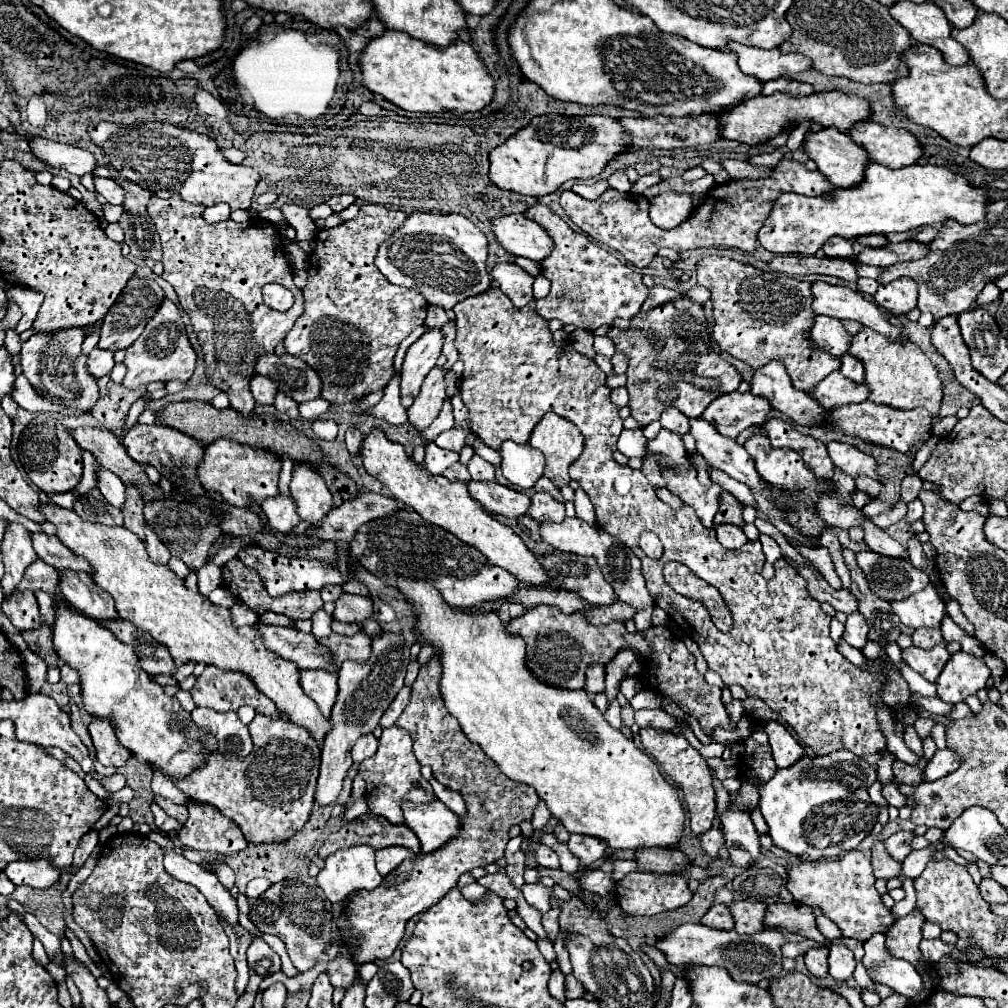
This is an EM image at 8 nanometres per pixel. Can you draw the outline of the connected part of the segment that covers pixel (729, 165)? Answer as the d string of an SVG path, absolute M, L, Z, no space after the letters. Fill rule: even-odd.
M723 159L721 167L729 173L731 179L741 179L741 177L757 179L761 175L769 175L769 169L755 167L755 165L749 165L747 161L737 161L737 159Z

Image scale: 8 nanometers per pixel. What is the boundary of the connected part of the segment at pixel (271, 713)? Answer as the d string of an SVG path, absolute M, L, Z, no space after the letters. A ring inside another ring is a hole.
M215 665L205 667L205 671L203 671L203 675L199 675L191 695L193 695L195 705L209 707L213 711L237 711L243 705L251 705L261 715L267 715L271 719L281 717L281 711L277 709L277 705L267 695L263 695L247 675L243 675L239 671L223 671Z

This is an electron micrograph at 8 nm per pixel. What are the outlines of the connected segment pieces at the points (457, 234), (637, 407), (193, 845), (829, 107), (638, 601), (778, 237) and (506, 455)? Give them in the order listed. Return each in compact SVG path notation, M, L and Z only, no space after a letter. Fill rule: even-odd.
M411 213L409 219L379 247L379 255L375 259L379 271L393 283L409 289L417 289L431 305L439 305L443 309L453 309L459 301L483 293L491 287L489 273L485 269L487 261L487 239L485 235L465 217L457 213L441 215L441 213Z
M683 297L651 311L641 311L641 315L631 319L627 331L617 327L609 331L609 339L617 351L629 357L629 407L631 417L643 427L657 421L665 407L675 407L687 417L701 417L715 397L735 391L741 383L741 373L731 363L713 351L711 345L703 343L703 339L693 339L693 333L699 333L699 325L703 327L707 323L701 309L701 305Z
M189 801L187 809L189 819L177 835L181 847L227 855L248 845L237 824L225 819L213 805Z
M829 91L829 93L815 93L809 97L791 97L785 93L773 93L769 97L757 95L753 99L741 101L739 105L731 107L729 111L723 111L717 115L719 119L719 133L725 139L735 139L739 143L747 145L757 145L773 139L781 129L785 129L791 121L801 123L803 119L809 119L813 123L819 123L823 127L837 127L841 133L847 133L857 121L867 119L869 105L855 97L855 95L845 95L841 91Z
M565 517L565 521L561 521L561 523L543 523L541 525L541 537L559 551L585 555L585 557L595 557L601 571L603 571L603 577L613 587L617 599L621 599L621 601L629 603L633 609L637 609L637 613L633 617L635 623L637 623L637 629L645 631L645 629L651 627L651 611L655 607L655 601L645 587L645 577L641 573L641 561L627 545L623 545L617 537L607 535L597 525L589 525L589 523L585 523L577 517Z
M871 161L865 165L863 181L855 187L835 187L831 193L817 197L781 193L759 229L759 243L777 255L815 255L833 235L853 241L861 235L887 235L945 219L957 219L965 225L977 223L985 217L985 205L987 195L973 189L963 175L957 175L947 167L915 163L901 169L889 169Z
M503 441L499 453L503 459L501 469L503 475L509 479L509 483L529 489L543 475L545 457L531 445L517 445L515 441Z

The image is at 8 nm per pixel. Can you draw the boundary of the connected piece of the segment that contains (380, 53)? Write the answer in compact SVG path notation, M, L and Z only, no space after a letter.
M387 29L381 37L369 39L361 51L359 67L363 73L363 87L413 113L469 113L483 109L493 99L493 79L471 43L465 41L437 47Z

